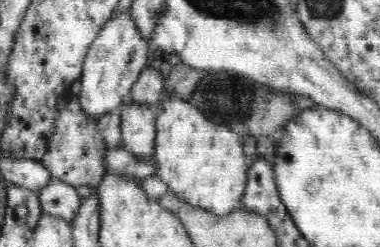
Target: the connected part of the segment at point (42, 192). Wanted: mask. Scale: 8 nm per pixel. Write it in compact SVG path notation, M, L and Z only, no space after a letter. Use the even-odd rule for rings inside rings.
M52 178L49 184L41 187L37 193L42 204L42 213L63 218L67 222L73 221L82 201L75 188Z

